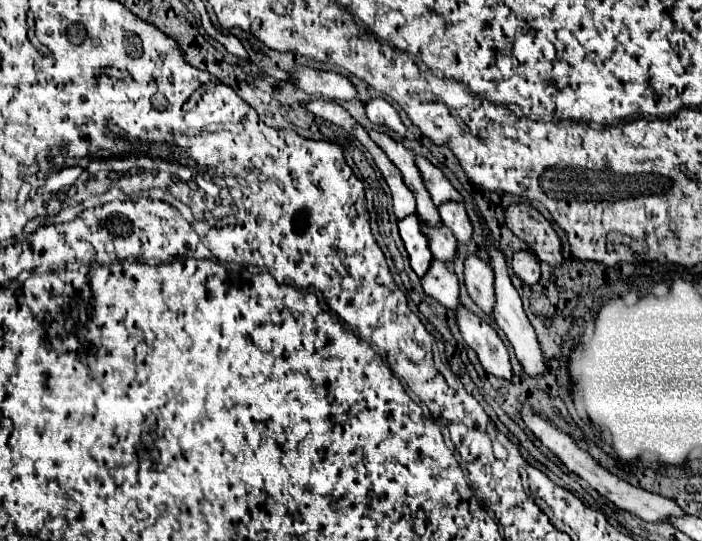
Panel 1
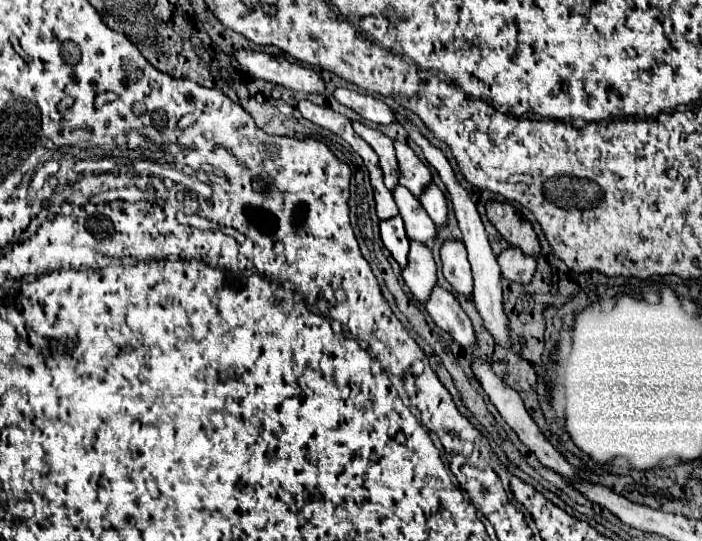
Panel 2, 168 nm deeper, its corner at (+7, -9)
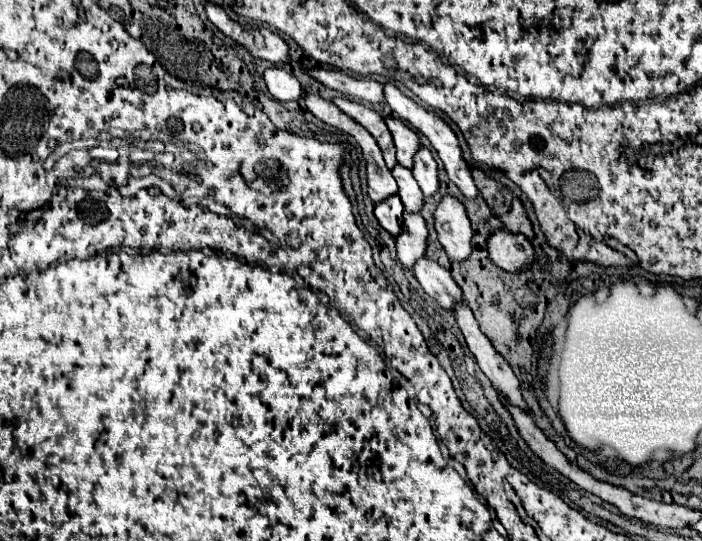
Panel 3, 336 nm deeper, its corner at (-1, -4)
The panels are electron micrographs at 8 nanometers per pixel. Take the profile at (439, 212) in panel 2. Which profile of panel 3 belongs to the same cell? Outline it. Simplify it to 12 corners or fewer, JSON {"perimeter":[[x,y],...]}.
{"perimeter":[[426,146],[414,156],[412,176],[424,196],[438,192],[438,166]]}

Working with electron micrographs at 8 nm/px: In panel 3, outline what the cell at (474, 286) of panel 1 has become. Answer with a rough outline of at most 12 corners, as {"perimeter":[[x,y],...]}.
{"perimeter":[[446,194],[434,210],[434,230],[450,260],[472,252],[466,206]]}

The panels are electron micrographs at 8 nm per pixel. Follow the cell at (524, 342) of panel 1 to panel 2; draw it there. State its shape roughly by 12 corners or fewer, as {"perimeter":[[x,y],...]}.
{"perimeter":[[404,121],[450,193],[468,261],[474,305],[496,345],[510,349],[502,273],[468,191],[440,149]]}

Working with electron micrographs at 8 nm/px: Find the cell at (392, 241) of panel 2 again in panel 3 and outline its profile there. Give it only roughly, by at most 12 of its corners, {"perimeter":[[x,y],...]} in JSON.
{"perimeter":[[396,194],[374,204],[376,220],[392,236],[402,228]]}

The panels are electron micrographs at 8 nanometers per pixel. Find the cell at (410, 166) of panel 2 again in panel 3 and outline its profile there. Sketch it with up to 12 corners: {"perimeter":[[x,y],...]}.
{"perimeter":[[384,116],[396,146],[396,160],[412,168],[420,146],[414,130],[402,120]]}

